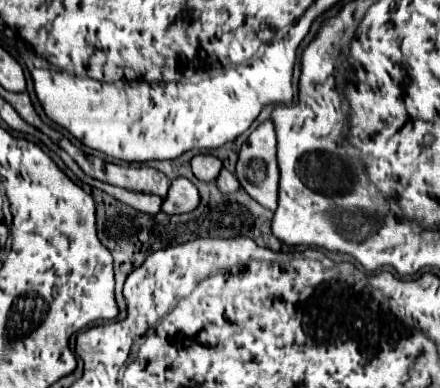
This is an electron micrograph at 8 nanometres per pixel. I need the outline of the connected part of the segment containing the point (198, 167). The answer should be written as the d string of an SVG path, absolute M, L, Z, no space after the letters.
M196 155L192 157L190 165L192 165L192 173L200 181L214 181L222 169L222 161L214 155Z

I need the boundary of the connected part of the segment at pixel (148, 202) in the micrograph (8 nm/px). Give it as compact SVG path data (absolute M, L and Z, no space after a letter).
M84 171L78 173L78 179L82 179L84 183L96 187L96 189L102 189L110 195L114 195L118 201L142 211L142 213L150 213L150 215L156 215L160 211L160 205L162 205L162 199L158 195L150 195L150 193L138 193L138 191L128 191L128 189L122 189L122 187L114 187L114 185L108 185L108 183L102 183L94 177L88 177Z

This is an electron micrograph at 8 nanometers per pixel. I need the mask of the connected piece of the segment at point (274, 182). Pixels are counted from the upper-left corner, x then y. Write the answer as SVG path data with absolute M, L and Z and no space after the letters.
M272 121L260 123L250 137L244 141L238 163L236 163L236 179L240 179L240 187L262 207L274 211L278 205L278 165L276 165L276 133Z

